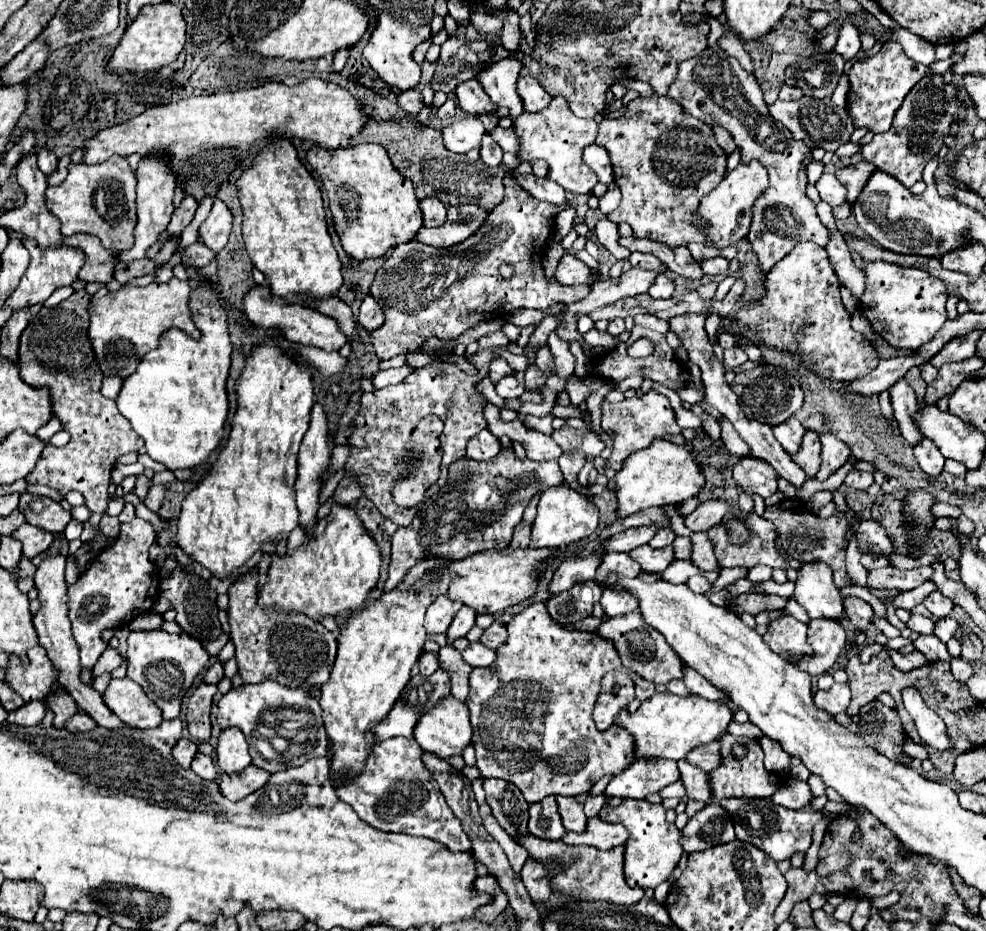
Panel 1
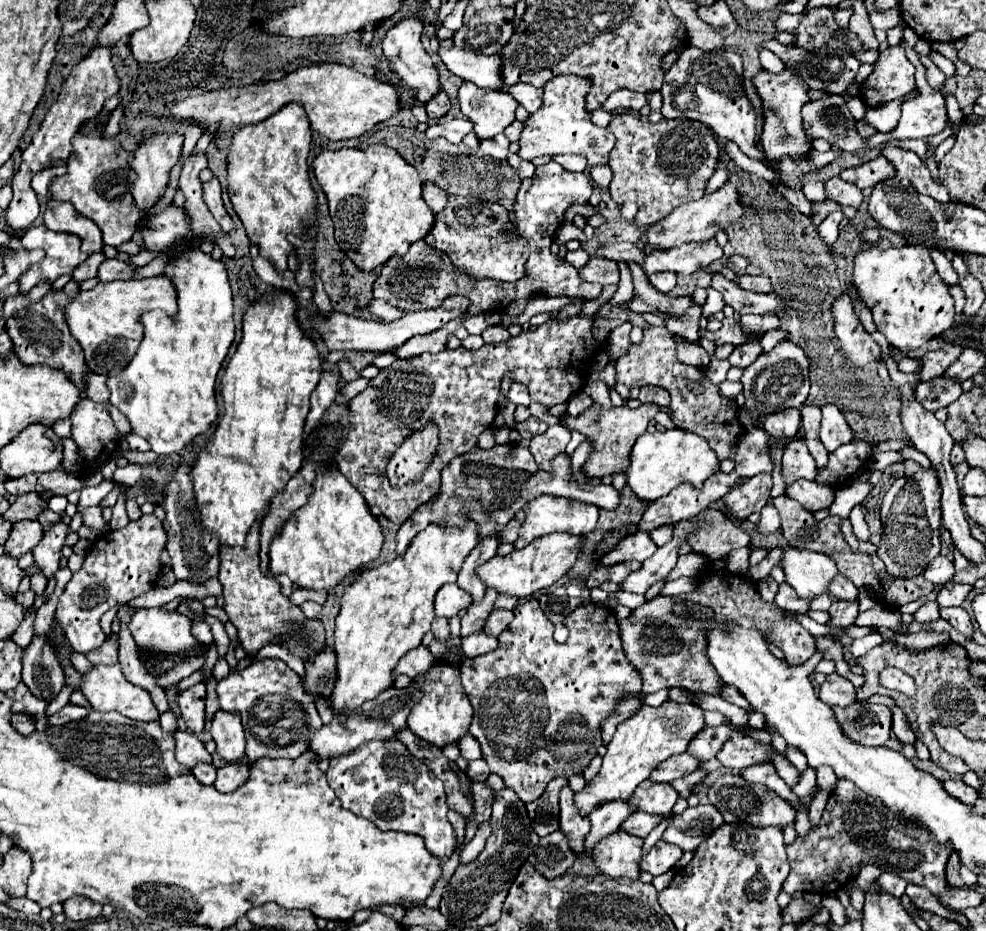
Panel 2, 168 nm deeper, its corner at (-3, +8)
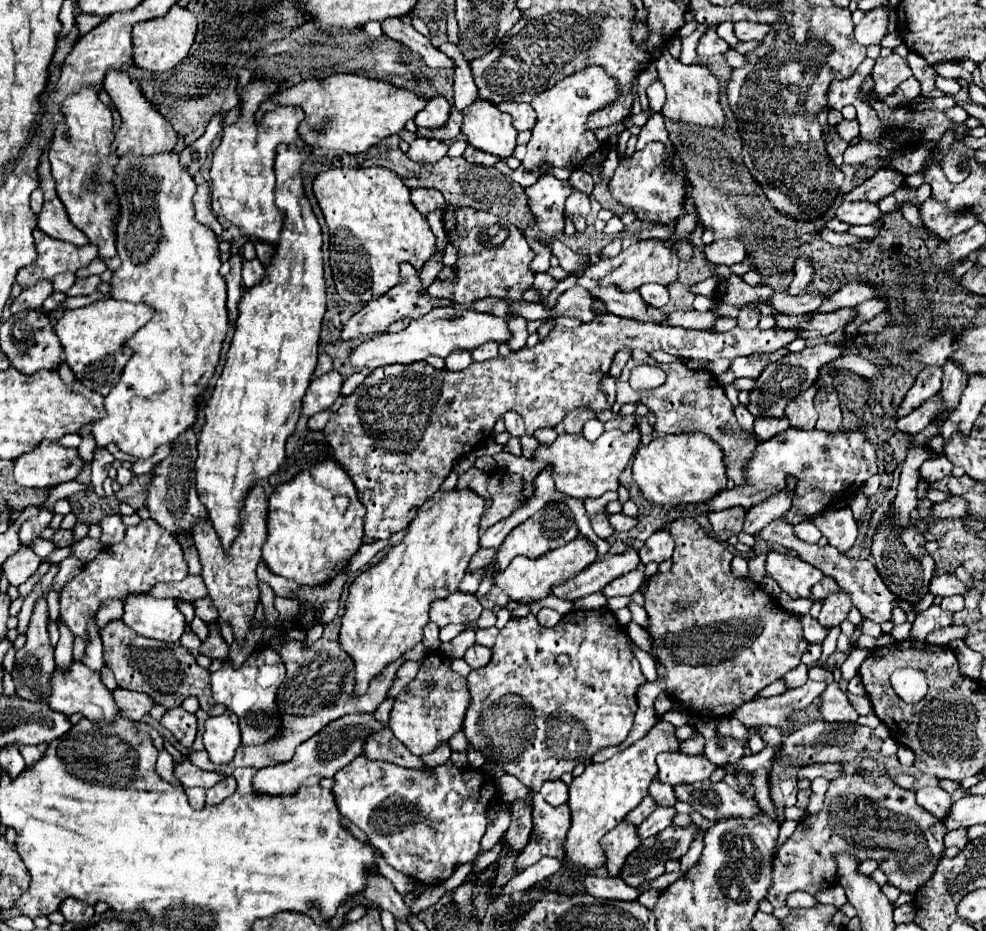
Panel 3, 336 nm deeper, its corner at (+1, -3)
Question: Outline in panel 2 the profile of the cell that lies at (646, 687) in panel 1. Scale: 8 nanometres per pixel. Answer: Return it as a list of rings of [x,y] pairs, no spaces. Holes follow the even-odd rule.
[[[534,596],[526,598],[512,612],[514,620],[498,636],[498,648],[462,662],[462,686],[474,708],[470,734],[478,738],[484,760],[490,770],[502,776],[504,784],[508,784],[508,788],[512,788],[518,798],[528,804],[540,798],[552,778],[582,774],[582,770],[596,756],[596,748],[602,746],[600,724],[608,718],[608,710],[614,710],[622,698],[622,692],[640,692],[642,680],[624,656],[618,620],[614,610],[606,604],[588,600],[570,612],[564,618],[564,626],[570,632],[566,644],[558,644],[552,638],[554,624],[540,610]]]

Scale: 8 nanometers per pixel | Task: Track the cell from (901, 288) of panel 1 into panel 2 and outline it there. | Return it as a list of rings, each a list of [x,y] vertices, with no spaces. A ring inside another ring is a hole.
[[[922,244],[888,250],[868,246],[854,260],[854,284],[866,306],[874,304],[872,316],[878,330],[902,354],[918,350],[954,324],[954,300],[938,276],[928,248]]]

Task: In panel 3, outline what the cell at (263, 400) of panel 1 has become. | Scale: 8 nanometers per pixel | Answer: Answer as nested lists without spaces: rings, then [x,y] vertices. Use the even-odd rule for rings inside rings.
[[[280,145],[278,147],[278,155],[276,155],[276,165],[274,165],[274,171],[276,171],[276,205],[278,209],[282,209],[284,213],[284,227],[282,227],[282,235],[280,235],[280,241],[276,245],[276,255],[274,259],[266,265],[266,281],[262,281],[260,285],[248,289],[242,299],[240,299],[240,305],[238,305],[238,319],[236,319],[236,333],[232,337],[232,343],[230,343],[230,349],[228,349],[228,357],[226,357],[226,365],[224,365],[224,371],[222,375],[218,377],[216,381],[216,387],[214,387],[214,393],[210,397],[210,401],[206,403],[204,407],[204,413],[206,413],[206,423],[202,427],[202,433],[200,433],[200,441],[198,441],[198,459],[196,459],[196,489],[198,489],[198,497],[202,501],[202,505],[208,509],[208,515],[210,515],[210,521],[222,541],[222,547],[224,551],[228,553],[234,539],[238,537],[240,533],[240,513],[242,513],[242,507],[244,507],[244,499],[246,495],[250,493],[250,489],[258,483],[258,479],[268,479],[272,475],[276,475],[280,471],[280,465],[286,463],[286,441],[288,437],[294,433],[296,429],[296,423],[300,419],[300,409],[302,409],[302,397],[306,395],[308,387],[310,387],[310,379],[312,379],[312,373],[316,369],[316,359],[318,359],[318,337],[320,337],[320,323],[322,323],[322,315],[324,315],[324,303],[326,303],[326,285],[324,285],[324,277],[322,277],[322,233],[320,233],[320,225],[318,225],[318,219],[316,215],[312,213],[312,207],[304,195],[304,189],[302,189],[302,177],[300,177],[300,169],[302,169],[302,163],[306,161],[310,153],[310,147],[304,147],[304,149],[296,149],[296,147],[288,147],[288,145]]]

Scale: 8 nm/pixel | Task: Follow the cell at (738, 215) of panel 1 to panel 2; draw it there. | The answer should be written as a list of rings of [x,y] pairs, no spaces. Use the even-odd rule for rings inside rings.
[[[732,176],[720,190],[708,196],[702,196],[700,200],[682,204],[672,214],[668,214],[664,220],[652,224],[652,228],[646,230],[646,242],[658,250],[668,250],[668,248],[676,248],[686,242],[704,242],[704,240],[714,238],[718,230],[726,230],[730,222],[740,220],[744,216],[744,208],[738,202],[738,188],[740,188],[740,180]]]

